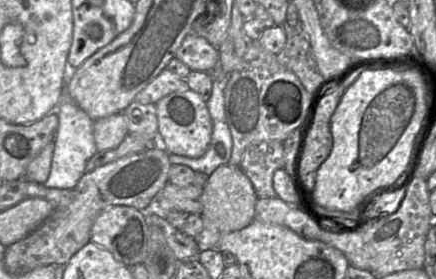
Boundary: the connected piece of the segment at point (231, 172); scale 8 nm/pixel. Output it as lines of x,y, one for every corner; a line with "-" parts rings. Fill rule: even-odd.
221,165
207,176
203,188
202,232
193,237
202,249
217,249
219,239
230,232
239,231
252,223
258,197
249,178
239,166

